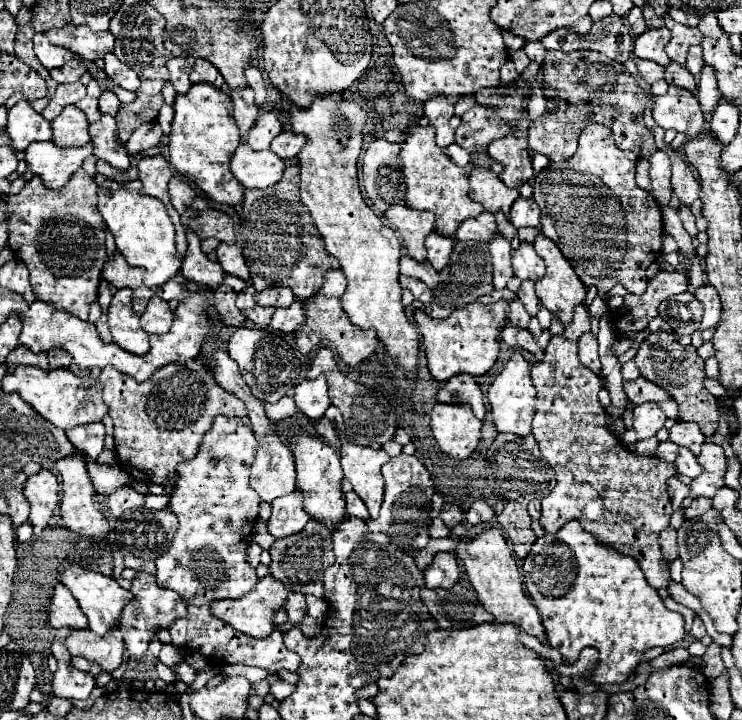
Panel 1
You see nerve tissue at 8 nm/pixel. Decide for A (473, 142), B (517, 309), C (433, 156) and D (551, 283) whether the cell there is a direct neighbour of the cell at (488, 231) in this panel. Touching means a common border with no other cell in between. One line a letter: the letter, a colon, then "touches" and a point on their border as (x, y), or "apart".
A: apart
B: apart
C: touches (467, 219)
D: apart

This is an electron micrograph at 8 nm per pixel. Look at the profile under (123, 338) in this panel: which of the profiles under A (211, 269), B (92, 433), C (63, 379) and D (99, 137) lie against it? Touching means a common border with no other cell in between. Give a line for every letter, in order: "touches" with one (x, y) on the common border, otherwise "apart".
A: apart
B: apart
C: apart
D: apart

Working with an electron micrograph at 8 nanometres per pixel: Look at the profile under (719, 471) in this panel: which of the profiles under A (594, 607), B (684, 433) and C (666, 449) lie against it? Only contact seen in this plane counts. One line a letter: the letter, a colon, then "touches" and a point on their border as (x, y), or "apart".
A: apart
B: touches (701, 447)
C: apart

